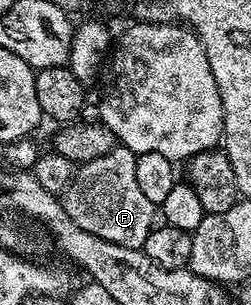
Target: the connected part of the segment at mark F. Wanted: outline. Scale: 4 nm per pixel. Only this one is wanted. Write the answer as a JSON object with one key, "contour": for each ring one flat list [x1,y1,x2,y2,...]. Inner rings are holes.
{"contour":[[116,147,108,155,81,166,61,203,76,227,100,239,108,239,108,243,120,243,120,247,133,249,145,246,160,217,159,206,153,205,140,191,140,183,136,183,136,155,125,147]]}

